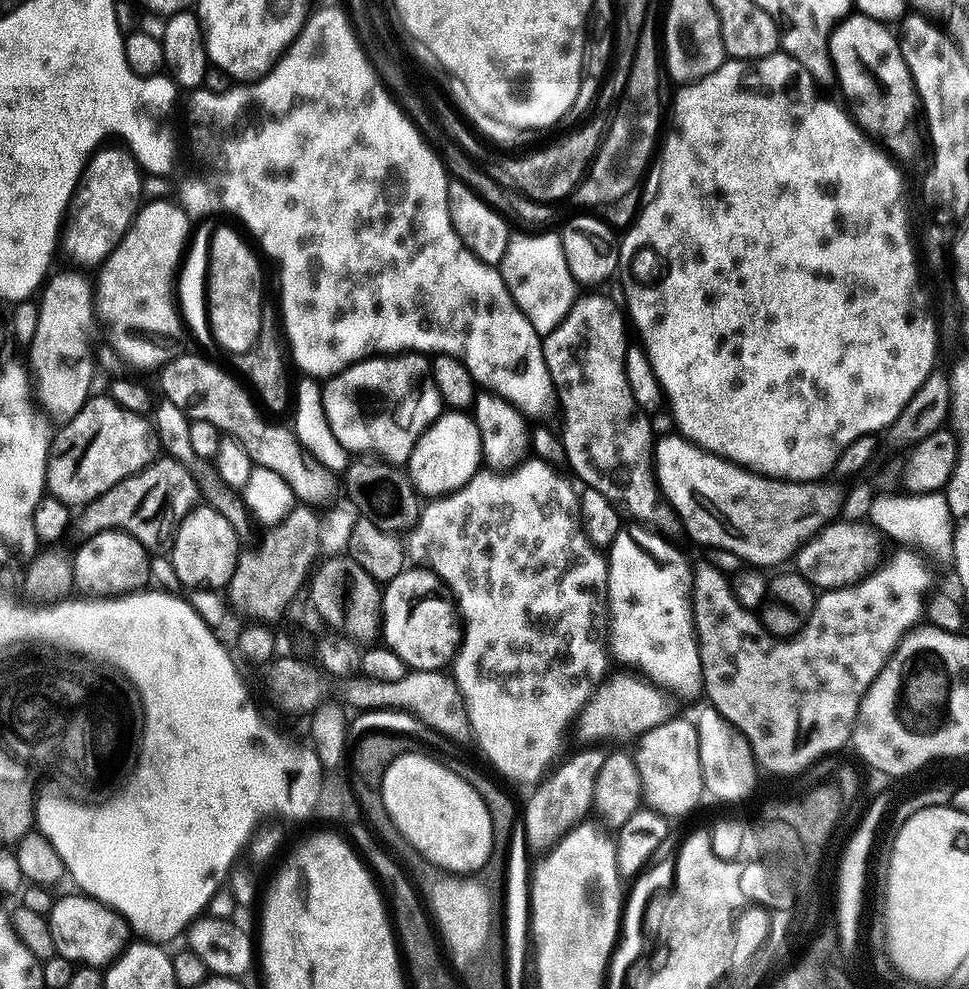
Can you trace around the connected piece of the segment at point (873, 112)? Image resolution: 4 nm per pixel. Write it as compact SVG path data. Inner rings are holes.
M849 14L832 29L828 36L828 53L832 59L832 70L835 83L840 83L840 92L852 103L850 115L869 137L889 156L897 161L912 160L922 148L922 128L918 123L918 101L916 87L912 81L910 70L906 66L906 58L902 58L900 41L897 33L892 32L883 20L875 20L869 16Z

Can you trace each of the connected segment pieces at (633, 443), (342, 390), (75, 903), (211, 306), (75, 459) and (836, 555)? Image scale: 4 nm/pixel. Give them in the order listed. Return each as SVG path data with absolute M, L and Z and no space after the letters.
M581 295L574 302L570 314L566 314L566 318L562 318L562 322L558 322L558 326L554 326L554 330L543 337L546 370L550 370L552 385L556 387L558 416L564 419L564 459L567 467L572 467L571 475L583 487L598 490L598 494L606 494L621 517L628 519L629 516L632 522L647 522L663 535L676 538L682 532L681 522L661 495L656 482L653 468L654 435L652 424L648 421L651 419L638 406L638 402L634 402L634 394L630 394L630 382L626 382L626 350L630 343L630 328L621 305L617 304L608 296Z
M418 352L377 354L359 360L322 384L322 406L334 438L350 454L371 454L386 464L407 465L422 433L445 407L427 355Z
M73 893L57 897L47 915L56 953L80 966L105 967L127 947L130 938L128 924L115 911L92 897Z
M217 226L209 244L207 291L209 326L216 339L217 349L225 348L230 354L248 351L254 346L259 336L260 319L266 303L264 272L260 269L261 257L257 249L251 243L248 244L234 229L224 226Z
M93 394L52 437L52 451L48 453L47 495L69 506L83 506L94 502L106 490L118 486L126 478L138 474L157 459L160 440L148 416L122 410L111 395Z
M833 522L826 525L820 532L814 533L797 550L794 568L817 590L845 588L851 584L857 584L863 576L868 575L877 564L881 563L880 543L882 543L882 537L871 523Z

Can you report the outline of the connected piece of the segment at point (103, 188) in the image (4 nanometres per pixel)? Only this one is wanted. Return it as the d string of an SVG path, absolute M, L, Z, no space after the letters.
M128 154L125 160L93 159L84 168L83 182L72 195L72 207L62 229L58 245L62 256L81 269L95 269L103 264L106 257L122 242L128 227L136 217L136 199L144 196L144 181L140 161L135 155Z

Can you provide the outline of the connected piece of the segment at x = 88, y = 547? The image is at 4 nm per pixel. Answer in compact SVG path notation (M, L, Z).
M111 528L87 537L83 543L72 561L75 587L84 591L81 593L92 598L111 598L124 596L127 592L139 592L147 585L144 583L149 583L150 554L138 538Z

